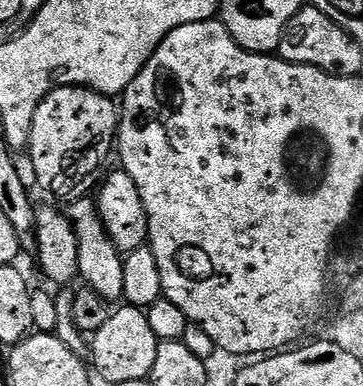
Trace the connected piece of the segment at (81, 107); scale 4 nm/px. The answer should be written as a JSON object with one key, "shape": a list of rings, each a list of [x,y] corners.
{"shape":[[[59,87],[53,91],[35,109],[35,121],[31,125],[31,137],[27,155],[33,158],[33,171],[37,174],[37,183],[53,195],[78,194],[84,179],[89,179],[101,167],[101,162],[114,150],[119,126],[119,107],[110,96],[90,91],[88,87]]]}

